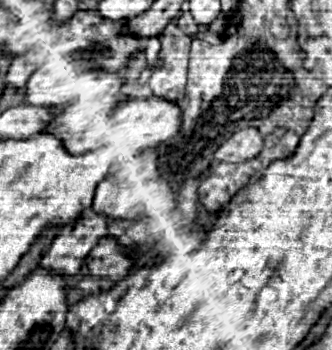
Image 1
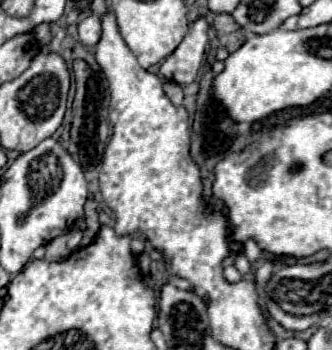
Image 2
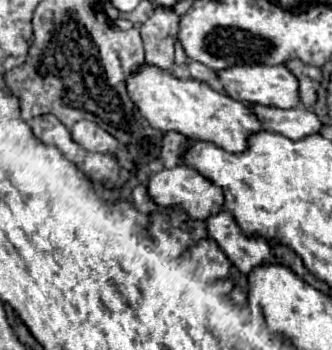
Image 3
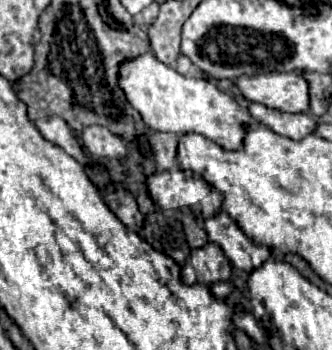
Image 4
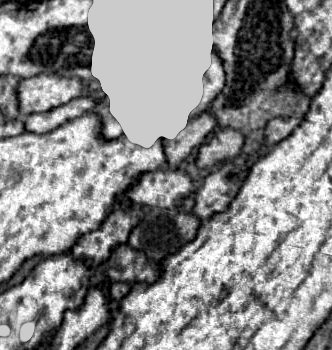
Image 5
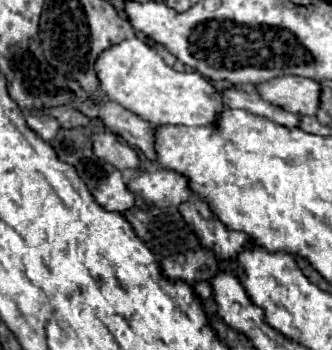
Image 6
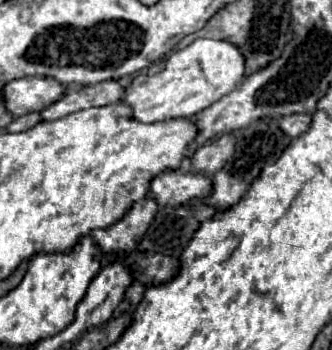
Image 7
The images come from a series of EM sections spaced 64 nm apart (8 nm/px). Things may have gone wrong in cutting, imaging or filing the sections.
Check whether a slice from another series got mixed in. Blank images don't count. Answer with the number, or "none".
2

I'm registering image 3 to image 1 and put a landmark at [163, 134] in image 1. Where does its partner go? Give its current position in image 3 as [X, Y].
[166, 124]

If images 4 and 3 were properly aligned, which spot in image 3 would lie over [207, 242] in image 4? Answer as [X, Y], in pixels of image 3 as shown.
[201, 238]

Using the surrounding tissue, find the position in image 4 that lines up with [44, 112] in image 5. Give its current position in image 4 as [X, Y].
[287, 112]

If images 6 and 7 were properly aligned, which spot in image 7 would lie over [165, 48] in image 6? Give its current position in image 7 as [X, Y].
[166, 48]

